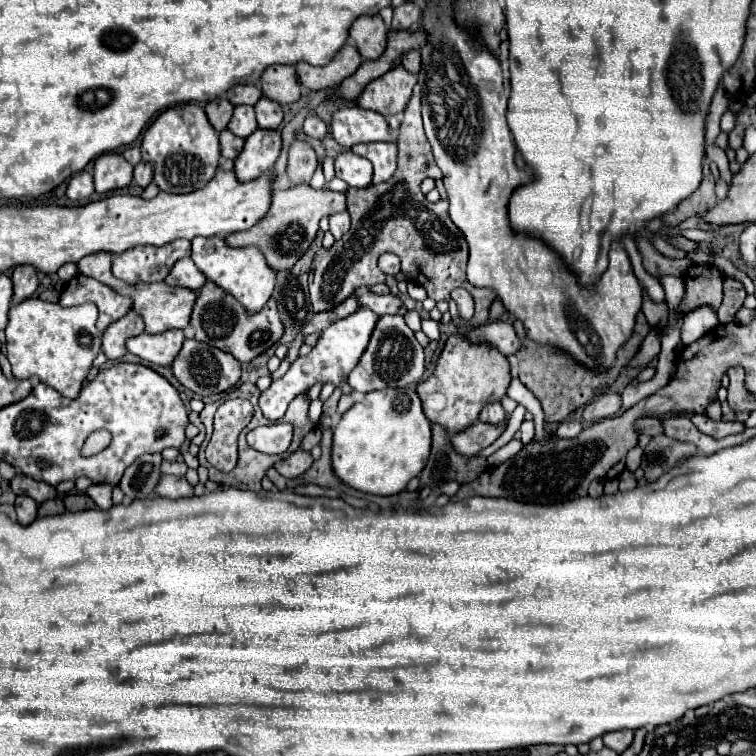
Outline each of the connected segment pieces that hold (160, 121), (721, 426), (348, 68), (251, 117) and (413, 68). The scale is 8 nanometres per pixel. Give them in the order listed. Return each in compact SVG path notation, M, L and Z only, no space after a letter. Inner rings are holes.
M181 104L167 108L157 116L157 120L145 130L141 142L143 162L153 166L153 182L163 192L185 194L203 188L219 166L219 138L215 128L209 124L203 108L197 104Z
M693 414L691 416L691 422L703 432L703 434L709 434L713 438L725 438L729 434L739 434L743 432L743 424L741 422L723 422L723 420L711 420L709 416L705 414Z
M345 44L341 48L341 52L337 52L337 56L333 56L333 60L327 66L311 66L311 64L297 64L297 76L299 82L309 88L309 90L325 90L325 88L333 88L339 82L343 82L345 78L349 78L351 74L355 74L355 70L361 66L363 58L357 52L357 48L353 44Z
M235 106L233 118L227 126L235 136L247 138L257 130L257 120L255 120L255 110L253 106Z
M419 50L407 52L407 54L401 58L401 64L403 64L411 74L417 74L419 68L421 68L421 56L419 56Z

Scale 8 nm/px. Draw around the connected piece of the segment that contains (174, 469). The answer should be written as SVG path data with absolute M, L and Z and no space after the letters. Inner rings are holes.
M163 460L163 462L161 462L161 472L163 472L163 474L185 476L185 472L187 472L187 464L185 464L185 462L179 462L179 460L175 460L175 462L167 462L167 460Z

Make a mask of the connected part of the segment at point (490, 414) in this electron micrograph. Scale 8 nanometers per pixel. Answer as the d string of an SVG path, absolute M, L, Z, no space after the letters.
M489 402L483 410L481 410L481 414L479 414L479 420L483 420L483 422L487 422L487 424L499 424L499 422L503 422L505 420L505 412L503 412L503 408L501 408L501 402Z

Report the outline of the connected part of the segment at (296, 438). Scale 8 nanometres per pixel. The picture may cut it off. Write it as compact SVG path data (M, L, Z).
M295 398L289 404L289 410L285 414L285 422L293 424L293 428L295 428L291 448L287 450L287 454L291 454L291 452L295 452L299 448L303 436L315 428L315 424L309 420L309 398L305 402L301 402L301 398Z

